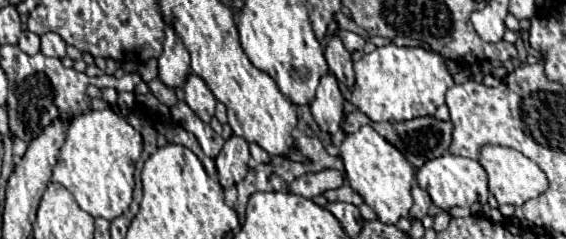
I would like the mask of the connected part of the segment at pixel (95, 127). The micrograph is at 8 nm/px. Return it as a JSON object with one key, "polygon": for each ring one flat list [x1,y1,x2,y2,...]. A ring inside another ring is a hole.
{"polygon":[[87,110,71,120,65,144,53,168,53,182,63,184,77,200,77,204,93,218,101,216,113,220,121,216,133,194,133,170,141,156,141,134,113,110]]}

